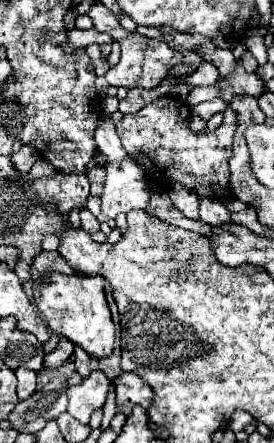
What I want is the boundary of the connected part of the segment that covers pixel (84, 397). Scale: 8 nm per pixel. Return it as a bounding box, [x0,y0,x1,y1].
[66,371,110,425]

